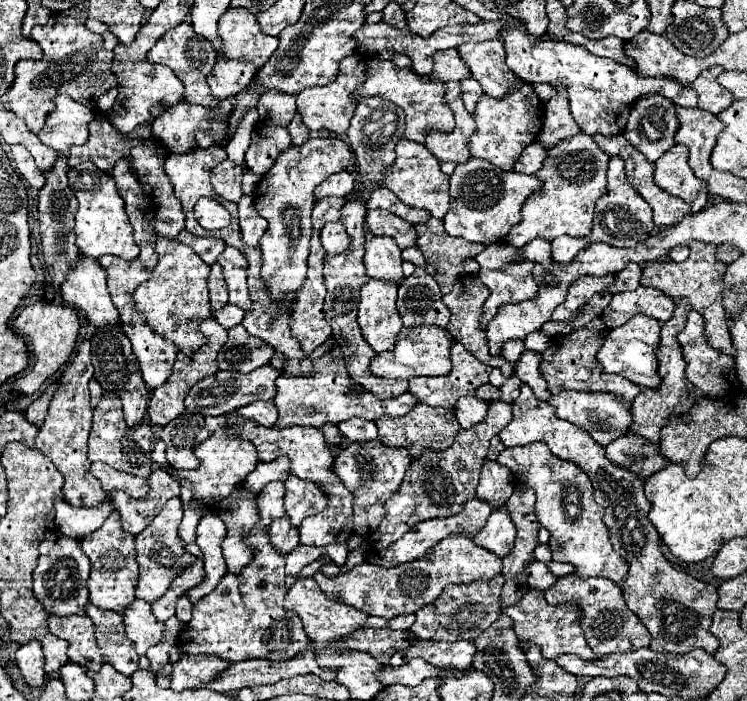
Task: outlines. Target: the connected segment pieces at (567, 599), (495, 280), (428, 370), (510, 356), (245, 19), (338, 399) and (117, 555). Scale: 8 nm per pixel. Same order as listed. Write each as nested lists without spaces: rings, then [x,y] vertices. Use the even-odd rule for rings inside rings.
[[[567,575],[567,577],[561,577],[559,583],[551,587],[551,591],[545,593],[545,599],[549,603],[577,603],[583,609],[585,639],[587,639],[587,645],[599,657],[609,653],[629,653],[639,647],[649,647],[651,643],[651,635],[647,627],[643,627],[643,623],[639,623],[639,617],[635,617],[635,613],[627,609],[627,605],[623,603],[621,589],[609,579],[603,579],[603,577],[581,579],[575,575]]]
[[[517,261],[503,269],[479,269],[477,275],[491,291],[491,297],[487,299],[487,303],[483,303],[479,329],[487,329],[489,321],[497,315],[499,307],[537,297],[539,285],[533,279],[533,267],[535,265],[531,261]]]
[[[421,325],[415,329],[403,329],[397,339],[397,349],[387,353],[377,353],[369,365],[369,371],[377,377],[385,379],[411,379],[421,375],[447,375],[451,371],[451,359],[449,359],[449,347],[451,347],[451,335],[447,335],[445,329]]]
[[[509,339],[509,341],[505,341],[503,347],[501,347],[501,355],[503,355],[507,361],[517,363],[519,355],[523,353],[523,349],[525,349],[523,339]]]
[[[229,9],[227,13],[221,15],[219,35],[225,43],[227,59],[225,57],[217,59],[217,65],[215,65],[213,73],[209,75],[207,83],[209,83],[215,99],[227,99],[227,97],[239,93],[241,89],[245,89],[251,83],[255,71],[261,69],[269,61],[269,57],[277,49],[277,37],[263,35],[255,15],[251,15],[249,11],[243,11],[243,9]]]
[[[329,339],[327,343],[319,345],[313,353],[311,353],[313,365],[315,365],[315,375],[313,377],[289,377],[289,375],[281,375],[275,383],[277,387],[277,395],[275,395],[275,403],[279,409],[279,419],[275,427],[291,427],[291,425],[315,425],[315,427],[323,427],[325,423],[341,423],[347,421],[351,417],[361,417],[367,421],[377,421],[379,417],[387,415],[387,417],[403,417],[407,415],[415,405],[417,399],[411,393],[405,393],[403,397],[395,397],[395,399],[375,399],[369,391],[363,391],[361,395],[349,395],[349,387],[353,383],[353,379],[349,379],[347,375],[347,367],[345,367],[345,359],[343,353],[339,351],[337,343],[333,339]]]
[[[113,511],[111,517],[99,527],[95,533],[89,533],[81,541],[85,555],[91,561],[91,575],[87,581],[89,593],[91,593],[91,603],[101,609],[115,611],[123,615],[123,609],[129,607],[135,599],[135,585],[139,579],[137,571],[137,561],[135,561],[135,537],[127,535],[121,529],[119,513]]]

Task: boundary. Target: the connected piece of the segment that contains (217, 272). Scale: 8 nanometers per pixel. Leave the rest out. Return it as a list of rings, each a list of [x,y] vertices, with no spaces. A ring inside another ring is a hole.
[[[215,263],[211,267],[211,277],[207,279],[207,287],[209,287],[209,293],[211,293],[213,311],[223,309],[229,303],[229,299],[227,299],[227,285],[225,285],[225,279],[221,275],[221,265],[219,263]]]

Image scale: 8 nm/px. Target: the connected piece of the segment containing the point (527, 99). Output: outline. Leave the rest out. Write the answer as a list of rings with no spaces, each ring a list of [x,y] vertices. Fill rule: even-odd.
[[[523,83],[505,99],[491,99],[489,95],[483,95],[475,111],[475,123],[477,131],[469,143],[471,155],[485,159],[503,171],[513,171],[513,165],[519,159],[523,147],[527,147],[527,143],[533,143],[539,135],[539,127],[543,123],[543,105],[535,97],[533,87],[529,83]]]

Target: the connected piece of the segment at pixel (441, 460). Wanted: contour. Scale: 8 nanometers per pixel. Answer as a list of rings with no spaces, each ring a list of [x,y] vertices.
[[[491,401],[485,421],[477,423],[471,429],[461,429],[459,435],[455,437],[453,447],[439,453],[427,451],[427,455],[413,459],[399,491],[391,495],[391,499],[385,503],[387,513],[381,525],[369,537],[369,543],[373,543],[373,549],[387,549],[391,543],[401,539],[413,525],[421,521],[457,515],[463,509],[463,505],[475,497],[479,473],[481,473],[483,461],[487,459],[491,437],[499,435],[509,421],[511,421],[511,405],[501,401]]]

